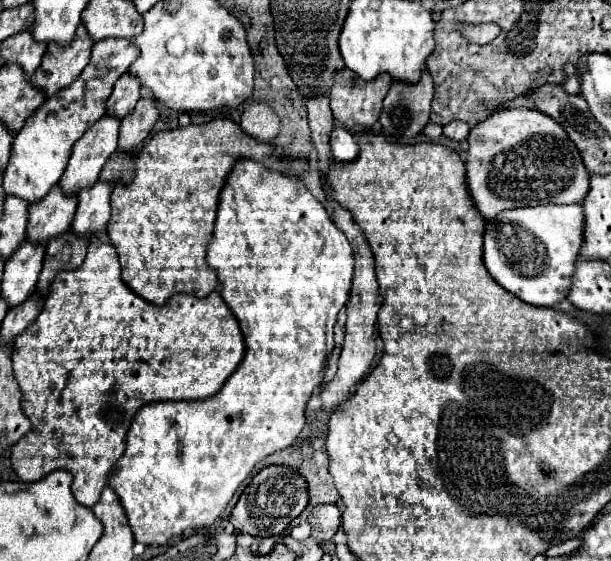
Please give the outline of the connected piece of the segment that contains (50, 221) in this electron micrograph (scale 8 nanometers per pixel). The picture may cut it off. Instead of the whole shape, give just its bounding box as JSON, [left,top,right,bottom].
[26,185,76,243]

